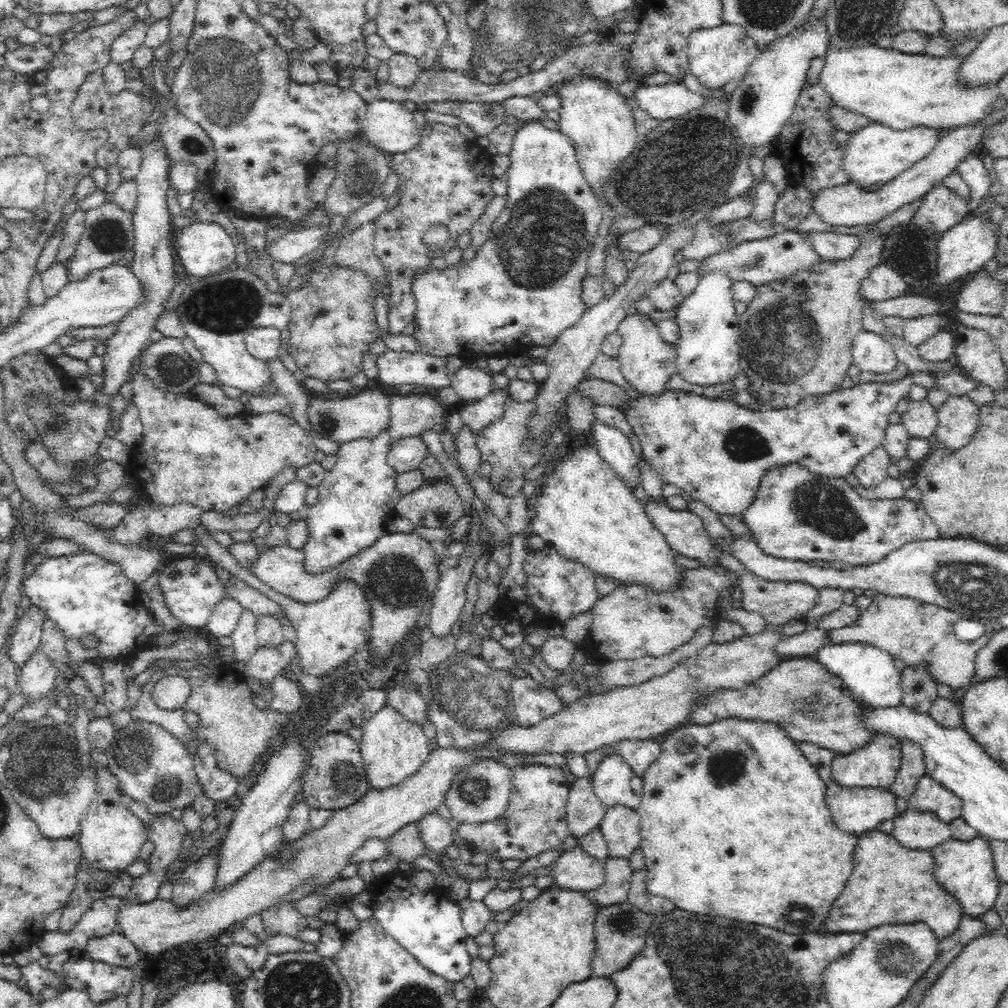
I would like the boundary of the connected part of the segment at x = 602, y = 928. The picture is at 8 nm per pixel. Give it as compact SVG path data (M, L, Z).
M630 901L597 908L594 920L595 953L592 958L591 976L609 978L612 974L624 970L632 960L639 956L655 915L648 914L634 906Z

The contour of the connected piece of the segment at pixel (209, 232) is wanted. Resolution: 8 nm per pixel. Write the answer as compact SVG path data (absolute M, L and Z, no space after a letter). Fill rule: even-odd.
M196 222L188 228L181 228L176 236L176 254L180 258L185 273L193 278L204 278L208 274L216 274L226 269L232 270L236 261L235 243L222 226L211 222Z

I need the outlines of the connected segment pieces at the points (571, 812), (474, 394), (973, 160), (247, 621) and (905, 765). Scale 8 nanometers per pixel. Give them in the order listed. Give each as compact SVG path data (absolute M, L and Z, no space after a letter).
M591 777L578 778L570 784L566 805L569 835L578 838L599 828L605 809L602 801L595 795Z
M466 363L450 375L450 386L462 401L477 401L484 398L490 391L493 382L492 375L478 368L475 363Z
M974 153L966 161L957 166L961 179L969 186L971 200L969 208L974 212L982 204L982 198L988 197L988 190L994 181L982 163L983 154Z
M243 609L236 629L231 634L233 641L235 664L239 666L241 660L252 656L260 646L257 644L257 615Z
M911 742L902 743L901 763L894 782L888 788L895 798L908 800L916 792L918 782L925 775L924 767L923 754L920 747Z

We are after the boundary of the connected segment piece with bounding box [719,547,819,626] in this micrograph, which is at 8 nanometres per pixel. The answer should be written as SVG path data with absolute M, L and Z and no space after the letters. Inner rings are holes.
M720 547L719 552L720 563L726 571L732 570L741 576L743 599L740 601L739 606L742 606L744 610L749 610L750 612L757 612L764 618L766 623L773 626L782 626L788 621L796 619L802 620L805 614L816 606L819 596L818 589L800 582L778 583L764 581L746 571L738 563L738 560L729 554L726 548Z

